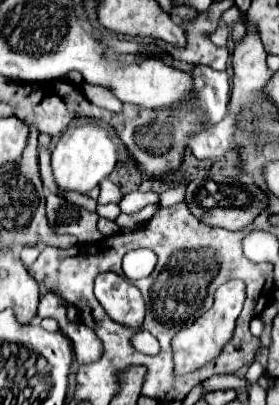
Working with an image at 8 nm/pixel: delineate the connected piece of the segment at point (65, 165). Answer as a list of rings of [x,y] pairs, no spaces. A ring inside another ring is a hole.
[[[80,123],[70,125],[64,131],[52,151],[52,171],[60,189],[88,193],[96,187],[104,177],[108,177],[118,163],[118,147],[112,141],[110,133],[96,123]]]

